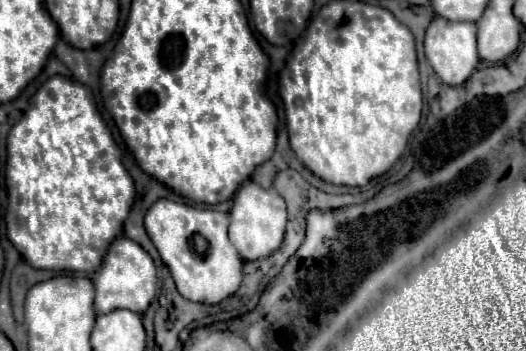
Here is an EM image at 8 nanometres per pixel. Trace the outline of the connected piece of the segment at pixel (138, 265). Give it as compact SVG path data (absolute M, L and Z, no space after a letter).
M119 236L113 246L109 248L103 266L95 272L93 284L95 284L95 312L107 314L109 310L127 308L137 314L143 314L149 304L155 298L157 292L157 276L155 276L155 264L153 258L133 240L127 236Z

